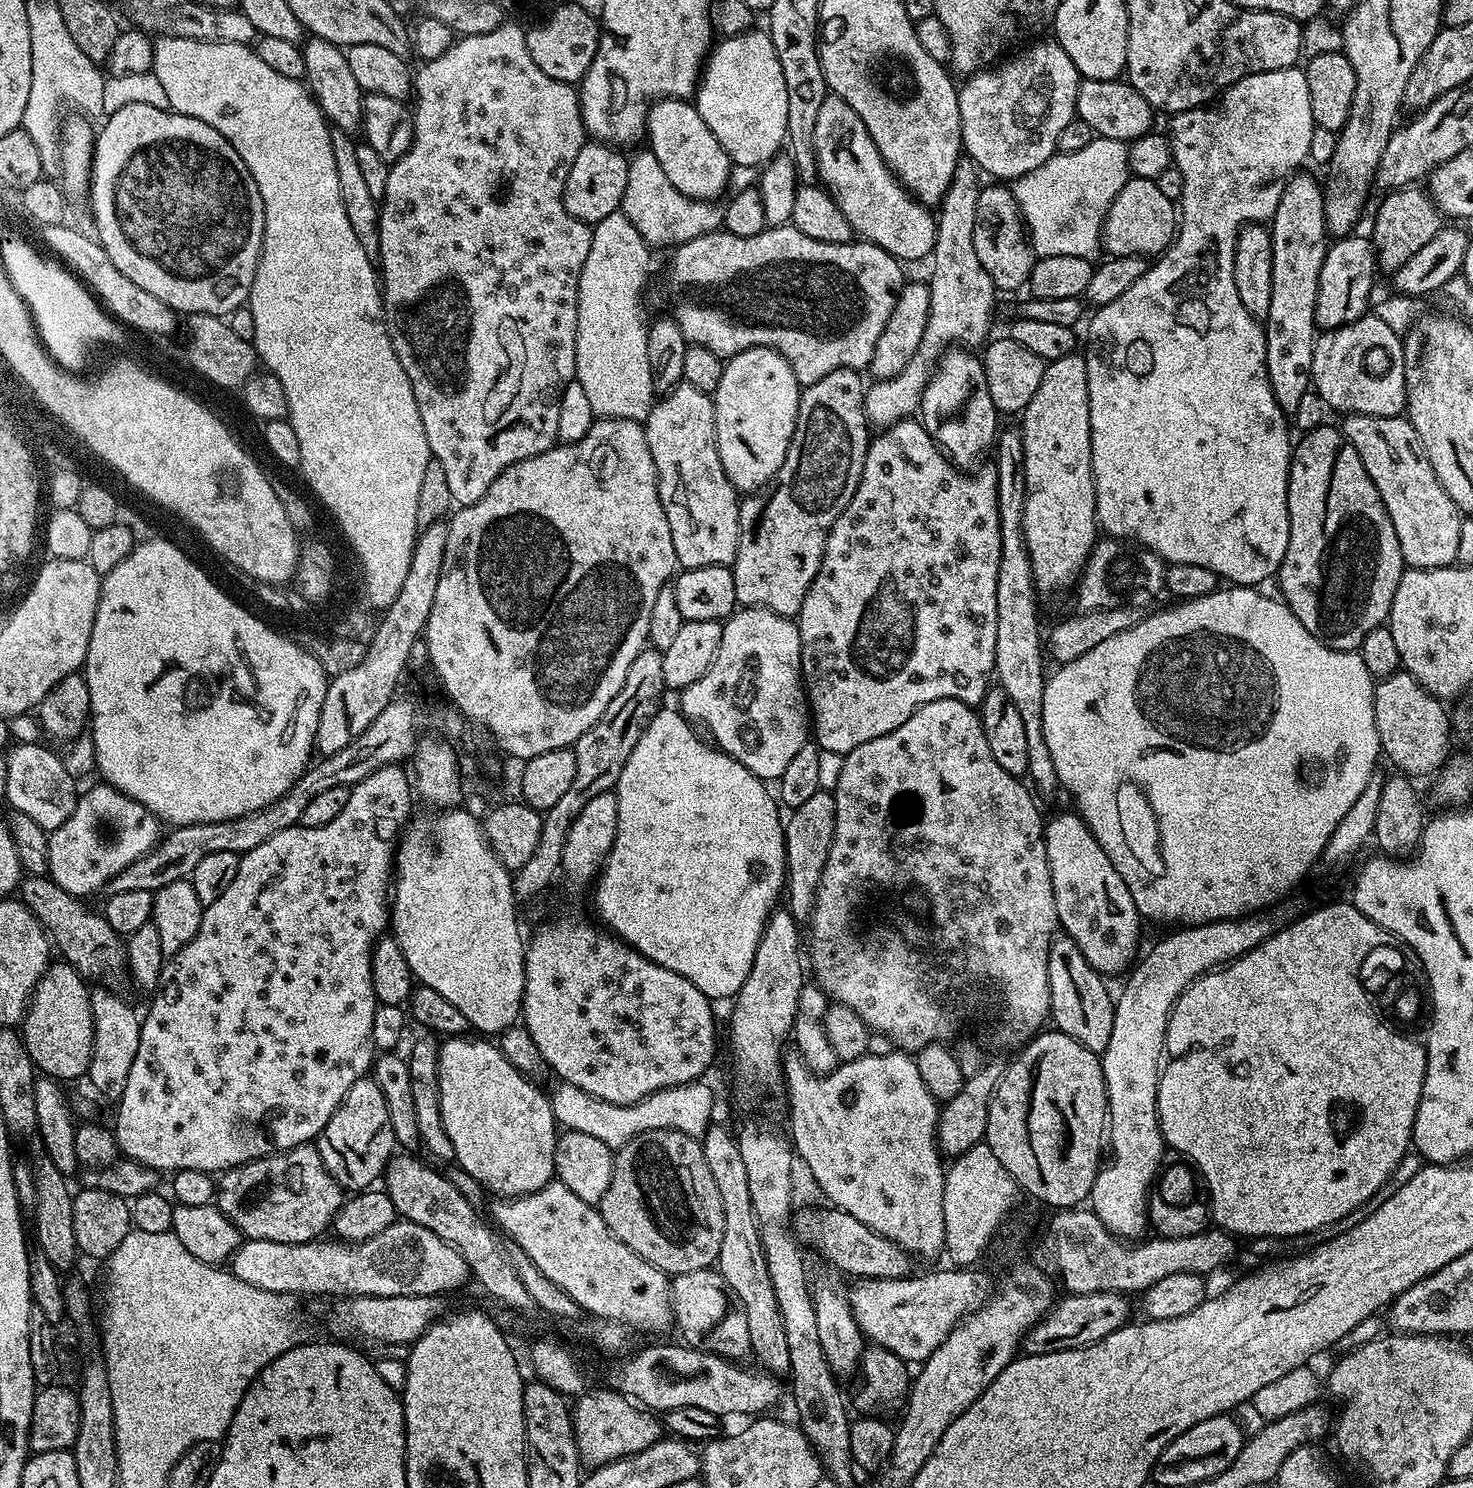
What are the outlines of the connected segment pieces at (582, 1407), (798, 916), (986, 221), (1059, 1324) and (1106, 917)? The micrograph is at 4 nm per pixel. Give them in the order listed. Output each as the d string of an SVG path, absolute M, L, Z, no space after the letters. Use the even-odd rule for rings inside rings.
M608 1386L585 1391L575 1401L571 1413L580 1459L589 1469L638 1454L662 1439L661 1421L651 1411L637 1406L629 1397L613 1392Z
M831 791L816 792L802 806L791 809L784 826L786 846L786 907L797 922L807 921L816 905L816 891L822 882L822 870L830 854L830 842L834 838L836 821L836 797Z
M1000 182L981 187L978 194L978 211L974 217L974 250L978 254L978 262L982 262L982 270L990 274L994 286L1001 292L1012 292L1015 288L1023 289L1028 283L1032 268L1037 262L1037 255L1032 251L1032 241L1028 235L1028 227L1024 224L1024 215L1020 213L1018 202L1014 198L1011 187Z
M1073 1292L1063 1297L1065 1300L1057 1299L1048 1313L1043 1316L1032 1329L1027 1332L1022 1341L1025 1353L1037 1356L1038 1354L1054 1354L1062 1350L1074 1350L1082 1346L1096 1344L1104 1340L1106 1334L1114 1334L1125 1324L1129 1323L1132 1308L1128 1305L1129 1297L1122 1292L1095 1292L1094 1294L1078 1294Z
M1075 811L1060 812L1052 821L1049 819L1045 823L1044 845L1054 886L1054 906L1059 927L1076 943L1078 950L1082 950L1082 958L1086 958L1095 972L1108 978L1115 972L1123 973L1137 959L1136 943L1140 940L1142 917L1134 906L1134 898L1130 898L1130 890L1126 890L1126 882L1122 882L1122 874L1114 870L1114 862L1106 858L1106 850L1098 846L1094 834Z

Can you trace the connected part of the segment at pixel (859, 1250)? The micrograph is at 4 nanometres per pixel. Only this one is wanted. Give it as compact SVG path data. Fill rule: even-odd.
M823 1206L824 1208L804 1208L795 1213L794 1231L801 1245L813 1248L820 1256L825 1256L833 1264L837 1273L845 1277L861 1280L877 1280L878 1278L903 1279L913 1275L913 1257L902 1250L888 1238L882 1238L870 1226L862 1226L854 1214L843 1212L841 1208ZM845 1272L845 1273L844 1273Z

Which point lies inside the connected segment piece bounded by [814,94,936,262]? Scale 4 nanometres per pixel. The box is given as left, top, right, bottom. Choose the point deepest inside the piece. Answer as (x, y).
(879, 209)

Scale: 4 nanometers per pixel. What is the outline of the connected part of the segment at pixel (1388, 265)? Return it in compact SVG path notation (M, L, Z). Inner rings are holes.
M1409 186L1398 188L1387 193L1388 196L1380 204L1376 217L1372 220L1370 239L1376 249L1376 263L1381 273L1395 274L1399 268L1406 266L1409 258L1414 258L1434 234L1442 227L1442 213L1436 201L1423 187ZM1421 188L1421 189L1420 189ZM1441 220L1441 221L1440 221Z

